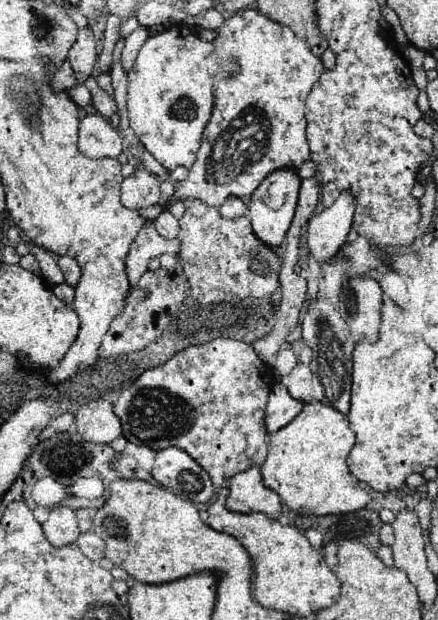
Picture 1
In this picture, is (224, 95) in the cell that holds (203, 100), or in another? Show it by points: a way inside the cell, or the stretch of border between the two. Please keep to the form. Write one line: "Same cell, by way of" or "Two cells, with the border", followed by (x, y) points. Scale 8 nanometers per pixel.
Two cells, with the border (189, 170), (195, 164), (196, 156), (201, 146), (203, 131), (211, 118), (215, 104), (214, 84), (215, 77), (218, 74), (219, 62), (214, 42)

